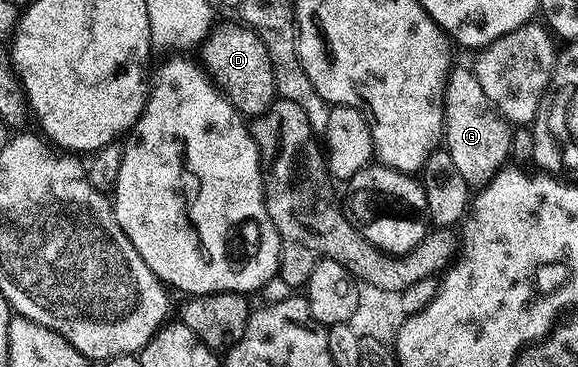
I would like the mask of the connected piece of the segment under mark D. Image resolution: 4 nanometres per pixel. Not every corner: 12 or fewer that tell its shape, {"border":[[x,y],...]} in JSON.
{"border":[[219,25],[201,61],[243,116],[276,100],[268,48],[255,30]]}

